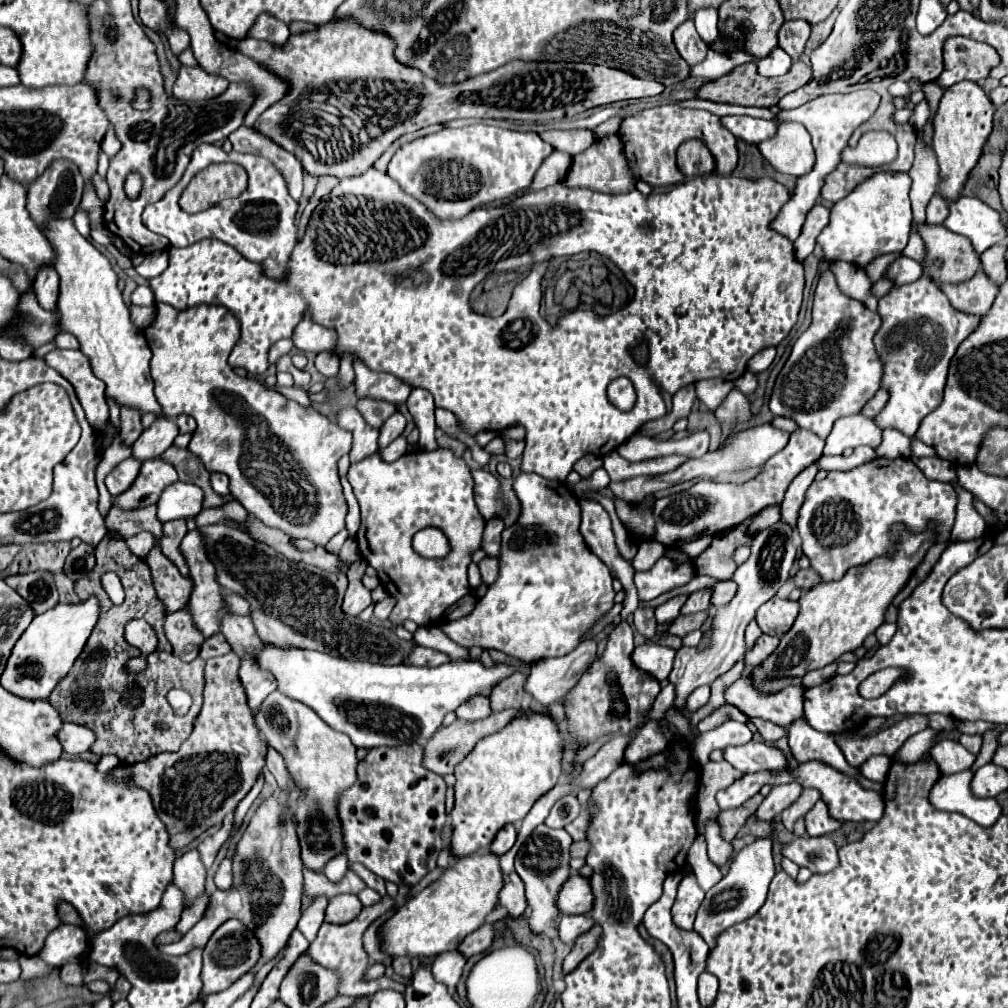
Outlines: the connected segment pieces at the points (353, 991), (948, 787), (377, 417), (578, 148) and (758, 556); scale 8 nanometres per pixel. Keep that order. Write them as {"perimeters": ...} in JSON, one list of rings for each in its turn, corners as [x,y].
{"perimeters":[[[[400,887],[396,899],[392,897],[384,897],[380,903],[372,905],[372,907],[364,907],[362,913],[350,921],[350,923],[344,923],[344,925],[334,925],[334,923],[322,923],[316,939],[310,943],[310,947],[304,951],[306,957],[310,957],[312,961],[316,961],[318,965],[322,967],[328,967],[328,969],[334,969],[338,975],[340,975],[340,989],[338,993],[340,995],[350,995],[350,997],[360,997],[360,995],[374,995],[376,991],[380,989],[394,989],[394,991],[400,991],[404,993],[404,985],[396,983],[396,981],[388,981],[388,977],[380,977],[380,979],[372,979],[372,981],[366,981],[364,975],[366,975],[366,969],[368,969],[368,953],[364,949],[364,943],[362,943],[362,935],[364,931],[370,927],[370,923],[374,923],[378,917],[386,915],[394,903],[402,905],[406,901],[406,895],[408,895],[408,887]]],[[[960,771],[956,775],[946,775],[942,777],[936,787],[930,793],[930,803],[936,809],[946,809],[946,811],[956,811],[972,821],[976,821],[982,827],[990,827],[996,823],[1000,817],[1002,809],[992,797],[976,797],[970,789],[974,773]]],[[[366,397],[358,399],[356,409],[366,419],[366,423],[376,427],[376,429],[380,429],[382,423],[396,411],[396,407],[392,403],[388,403],[388,401],[372,401],[370,397],[368,399]]],[[[574,129],[574,131],[544,131],[540,133],[540,137],[550,143],[556,151],[568,153],[568,155],[578,155],[582,151],[586,151],[592,143],[594,143],[594,133],[592,131],[582,131],[582,129]]],[[[778,521],[776,525],[762,529],[758,535],[752,537],[752,541],[750,541],[752,555],[746,563],[742,563],[738,567],[738,571],[734,575],[734,581],[738,583],[738,591],[728,605],[724,605],[722,609],[716,611],[716,615],[712,619],[712,629],[708,635],[708,639],[710,639],[708,645],[704,649],[682,647],[676,653],[674,669],[668,675],[668,681],[676,689],[676,701],[672,707],[676,707],[680,713],[686,713],[684,701],[688,699],[688,693],[692,693],[692,689],[698,689],[700,685],[710,685],[716,677],[720,677],[722,673],[732,669],[732,665],[744,655],[744,651],[746,651],[744,631],[746,631],[748,623],[756,617],[758,607],[762,603],[766,603],[772,595],[776,595],[778,589],[790,577],[790,569],[796,561],[796,545],[794,545],[792,535],[794,535],[794,531],[786,523]]]]}

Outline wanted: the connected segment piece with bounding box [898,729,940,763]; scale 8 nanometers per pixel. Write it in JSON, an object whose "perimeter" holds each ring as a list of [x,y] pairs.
{"perimeter":[[[926,729],[926,731],[920,731],[920,733],[912,735],[912,737],[902,745],[902,749],[898,751],[898,759],[906,761],[906,763],[916,763],[924,753],[930,751],[932,743],[936,743],[938,733],[940,733],[940,731],[936,731],[936,729]]]}

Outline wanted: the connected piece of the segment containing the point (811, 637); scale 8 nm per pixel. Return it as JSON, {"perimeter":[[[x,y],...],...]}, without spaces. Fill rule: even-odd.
{"perimeter":[[[896,525],[894,535],[898,537],[900,549],[892,559],[874,559],[870,565],[854,567],[840,581],[820,583],[800,597],[800,613],[790,631],[782,635],[780,645],[764,659],[764,665],[756,665],[748,671],[756,687],[764,679],[804,677],[808,671],[822,669],[834,663],[842,653],[858,649],[864,639],[884,623],[884,611],[934,545],[932,531],[908,533],[902,525]]]}

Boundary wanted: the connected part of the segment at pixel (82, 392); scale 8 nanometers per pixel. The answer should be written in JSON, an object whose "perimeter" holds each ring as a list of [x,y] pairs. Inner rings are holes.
{"perimeter":[[[54,349],[44,359],[52,369],[56,369],[64,379],[74,385],[92,429],[104,431],[110,417],[106,403],[106,385],[92,373],[88,357],[84,357],[82,351]]]}

